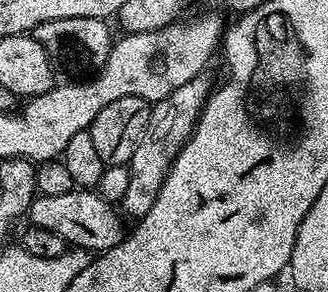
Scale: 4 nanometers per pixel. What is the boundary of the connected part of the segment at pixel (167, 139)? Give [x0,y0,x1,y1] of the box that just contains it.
[120,74,212,218]

